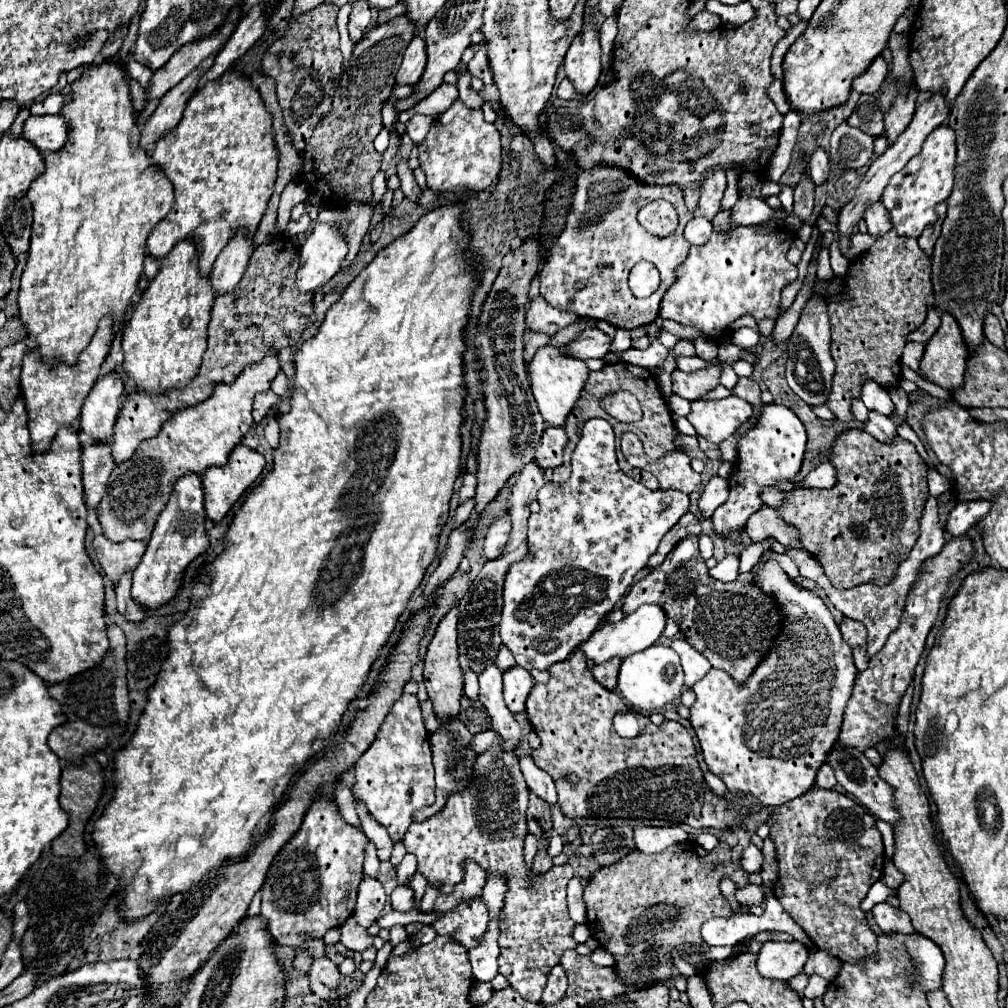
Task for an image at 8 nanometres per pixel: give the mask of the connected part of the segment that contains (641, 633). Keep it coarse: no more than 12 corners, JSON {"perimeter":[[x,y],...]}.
{"perimeter":[[640,605],[580,649],[596,665],[660,639],[666,611]]}

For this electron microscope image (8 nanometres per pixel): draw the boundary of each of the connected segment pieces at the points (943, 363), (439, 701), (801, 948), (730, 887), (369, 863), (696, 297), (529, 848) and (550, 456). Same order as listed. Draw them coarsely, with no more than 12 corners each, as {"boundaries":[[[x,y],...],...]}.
{"boundaries":[[[958,321],[926,345],[920,369],[932,383],[962,385],[968,355]],[[458,609],[438,625],[424,657],[436,717],[460,715]],[[768,941],[758,951],[758,971],[788,981],[808,961],[798,941]],[[730,878],[720,882],[723,897],[730,903],[732,912],[739,913],[739,904],[734,897],[737,889]],[[372,841],[366,845],[364,873],[376,877],[380,861]],[[736,227],[692,247],[660,317],[718,341],[776,319],[794,235]],[[527,835],[524,862],[530,865],[538,851],[537,838]],[[548,427],[536,449],[546,471],[562,465],[568,445],[564,429]]]}

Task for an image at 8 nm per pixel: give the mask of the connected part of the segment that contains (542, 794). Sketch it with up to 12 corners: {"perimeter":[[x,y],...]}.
{"perimeter":[[520,755],[528,787],[548,805],[558,805],[554,779]]}

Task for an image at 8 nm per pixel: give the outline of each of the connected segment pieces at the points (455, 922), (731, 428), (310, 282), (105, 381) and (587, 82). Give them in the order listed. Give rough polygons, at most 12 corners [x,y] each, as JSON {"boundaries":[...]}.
{"boundaries":[[[480,897],[460,901],[434,921],[466,949],[484,935],[488,907]],[[738,395],[692,401],[686,419],[700,437],[718,445],[750,415]],[[318,223],[300,249],[298,289],[316,291],[342,267],[348,243]],[[100,377],[82,407],[82,433],[108,443],[124,381]],[[584,25],[566,59],[566,77],[590,93],[600,77],[600,33]]]}

